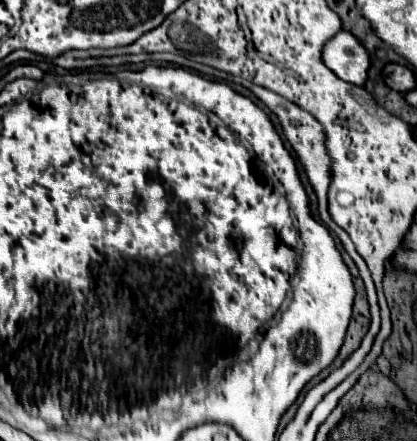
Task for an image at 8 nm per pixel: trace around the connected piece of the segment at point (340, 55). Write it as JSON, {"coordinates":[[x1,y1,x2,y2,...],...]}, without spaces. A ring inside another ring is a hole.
{"coordinates":[[340,30,334,38,330,38,324,46,322,60,340,80,354,86,362,86,368,78,368,52,350,32]]}

